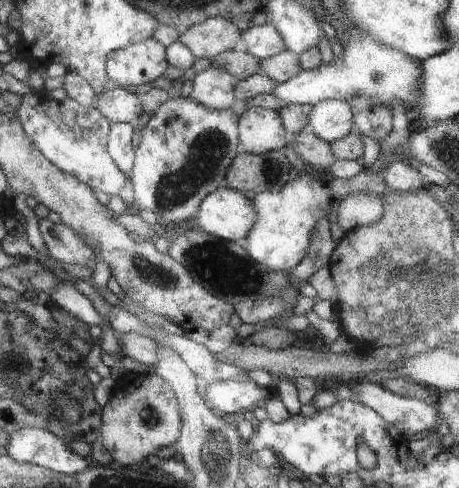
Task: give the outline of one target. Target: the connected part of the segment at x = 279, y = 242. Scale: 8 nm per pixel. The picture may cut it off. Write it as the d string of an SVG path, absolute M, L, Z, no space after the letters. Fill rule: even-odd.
M309 172L303 176L295 175L278 192L256 193L253 203L257 210L257 224L253 226L246 242L243 242L246 252L268 270L288 274L309 253L317 222L321 217L330 217L324 212L328 196L318 180L316 186L312 186Z

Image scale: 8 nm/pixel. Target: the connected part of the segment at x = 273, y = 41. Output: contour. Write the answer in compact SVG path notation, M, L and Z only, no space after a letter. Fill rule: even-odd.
M272 24L256 25L241 33L240 48L257 59L272 58L285 50L285 42Z

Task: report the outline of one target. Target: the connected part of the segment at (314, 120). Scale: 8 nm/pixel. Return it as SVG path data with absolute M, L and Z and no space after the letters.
M326 99L312 107L308 126L324 142L334 142L354 130L353 116L347 101Z

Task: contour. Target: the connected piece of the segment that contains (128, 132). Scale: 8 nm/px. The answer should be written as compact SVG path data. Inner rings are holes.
M111 123L111 128L110 154L130 178L137 164L137 148L134 148L132 142L136 136L136 128L130 123Z

